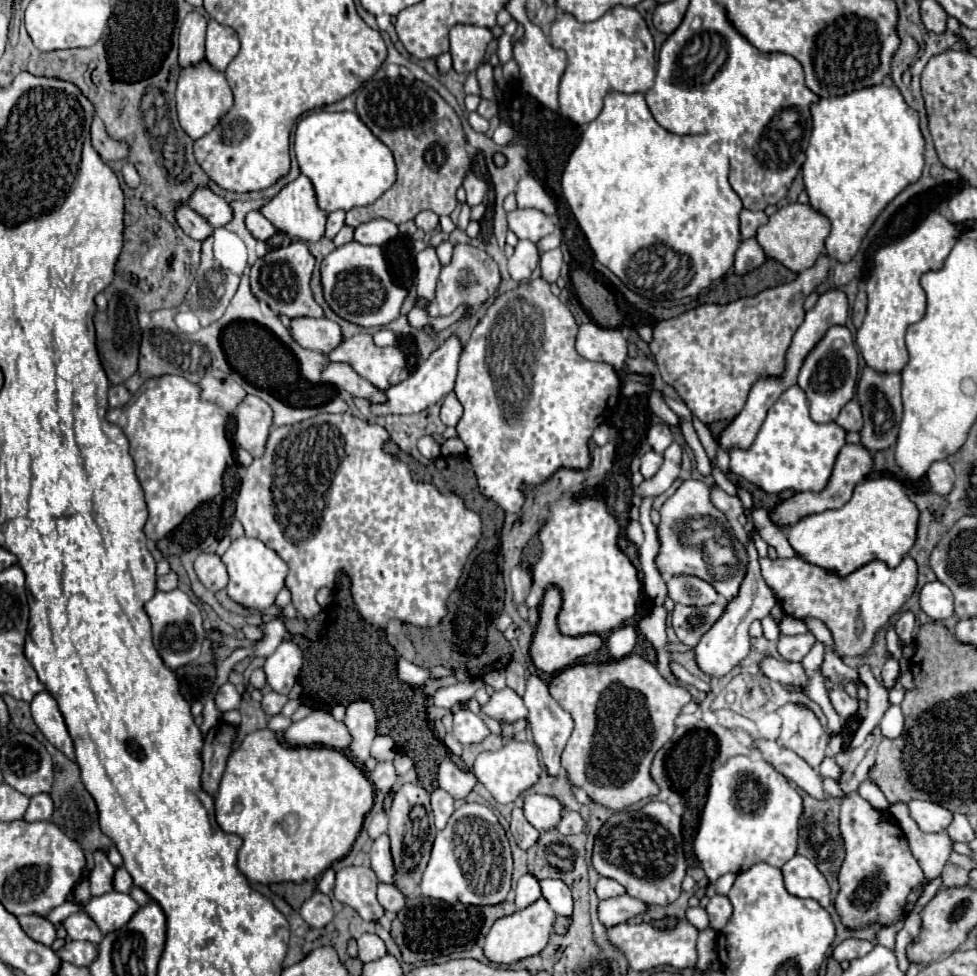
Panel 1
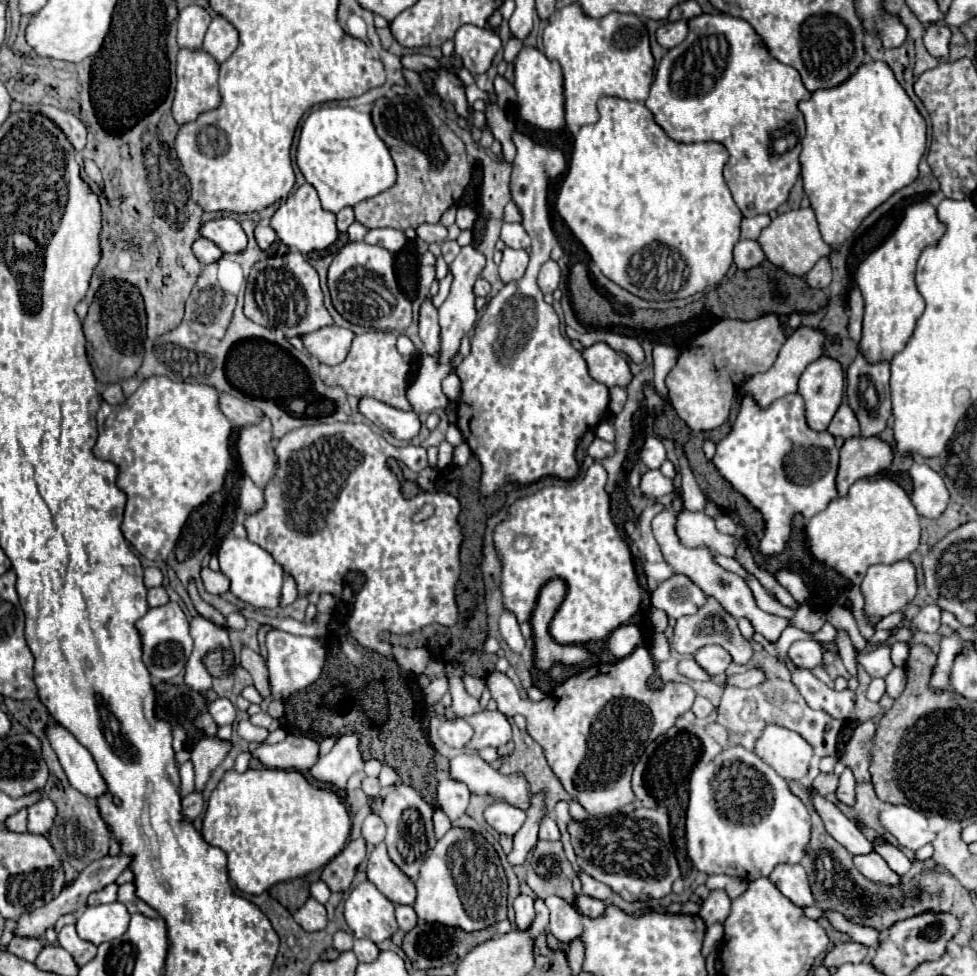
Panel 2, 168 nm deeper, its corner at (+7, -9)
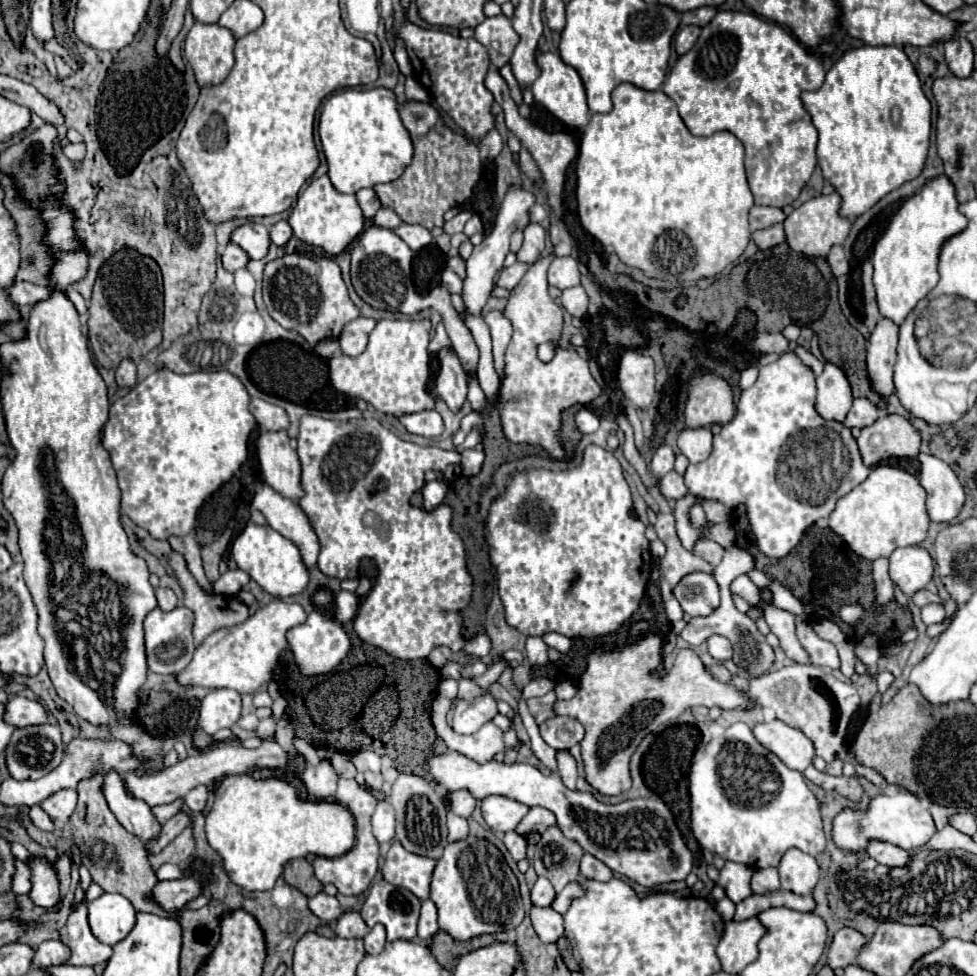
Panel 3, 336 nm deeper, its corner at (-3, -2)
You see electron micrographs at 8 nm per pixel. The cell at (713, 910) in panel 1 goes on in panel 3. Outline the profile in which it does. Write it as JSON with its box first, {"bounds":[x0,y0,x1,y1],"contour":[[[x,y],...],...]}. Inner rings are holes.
{"bounds":[717,861,753,903],"contour":[[[727,861],[725,867],[721,869],[721,877],[719,877],[717,885],[721,885],[727,893],[727,897],[733,903],[737,903],[737,901],[743,901],[745,897],[749,897],[753,893],[751,883],[749,883],[751,875],[753,875],[753,869],[749,869],[747,865]]]}

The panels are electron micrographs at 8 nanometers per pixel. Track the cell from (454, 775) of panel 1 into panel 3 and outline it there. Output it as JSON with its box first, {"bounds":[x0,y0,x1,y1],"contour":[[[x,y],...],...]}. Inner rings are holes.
{"bounds":[451,789,477,817],"contour":[[[459,789],[451,793],[451,811],[461,817],[469,817],[475,805],[477,805],[477,799],[467,789]]]}

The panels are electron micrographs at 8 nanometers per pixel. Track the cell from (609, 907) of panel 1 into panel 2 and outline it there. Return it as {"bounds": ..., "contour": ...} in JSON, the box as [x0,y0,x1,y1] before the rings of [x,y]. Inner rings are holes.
{"bounds":[571,894,605,916],"contour":[[[585,894],[575,896],[571,904],[573,904],[575,908],[579,908],[585,916],[601,916],[601,914],[603,914],[603,908],[605,908],[605,902],[595,900],[595,898],[591,898],[591,896],[585,896]]]}

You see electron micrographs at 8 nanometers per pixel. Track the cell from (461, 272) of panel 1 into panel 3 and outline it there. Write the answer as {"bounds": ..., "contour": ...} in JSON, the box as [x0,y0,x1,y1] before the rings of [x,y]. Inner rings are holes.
{"bounds":[497,261,529,291],"contour":[[[519,261],[515,265],[503,269],[501,275],[499,275],[499,279],[497,279],[497,287],[503,287],[503,289],[511,291],[521,281],[521,277],[525,275],[527,269],[529,269],[529,265],[527,263],[519,263]]]}

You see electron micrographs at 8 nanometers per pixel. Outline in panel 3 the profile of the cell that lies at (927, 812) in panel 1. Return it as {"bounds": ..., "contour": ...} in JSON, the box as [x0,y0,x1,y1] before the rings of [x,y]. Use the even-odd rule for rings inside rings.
{"bounds":[833,791,937,851],"contour":[[[897,791],[891,795],[877,795],[871,799],[871,805],[865,813],[843,809],[833,819],[833,841],[837,847],[849,849],[849,851],[865,851],[871,839],[887,841],[901,849],[911,849],[911,847],[927,843],[935,835],[935,831],[937,829],[935,829],[935,821],[931,813],[925,811],[919,799],[907,791]]]}

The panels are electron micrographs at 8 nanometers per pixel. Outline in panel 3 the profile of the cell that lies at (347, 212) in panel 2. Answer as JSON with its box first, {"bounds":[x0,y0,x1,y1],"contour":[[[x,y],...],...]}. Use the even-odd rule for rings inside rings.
{"bounds":[355,189,381,219],"contour":[[[361,189],[361,191],[355,193],[355,197],[357,197],[357,203],[361,205],[363,217],[365,217],[365,219],[373,219],[375,213],[379,211],[379,207],[381,207],[375,191],[373,191],[373,189]]]}

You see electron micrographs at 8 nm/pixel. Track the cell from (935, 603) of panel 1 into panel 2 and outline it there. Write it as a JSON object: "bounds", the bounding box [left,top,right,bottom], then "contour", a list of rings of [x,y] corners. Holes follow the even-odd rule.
{"bounds":[903,604,941,632],"contour":[[[929,604],[917,612],[915,618],[907,618],[903,622],[911,630],[921,630],[921,632],[937,632],[941,624],[941,608],[937,604]]]}

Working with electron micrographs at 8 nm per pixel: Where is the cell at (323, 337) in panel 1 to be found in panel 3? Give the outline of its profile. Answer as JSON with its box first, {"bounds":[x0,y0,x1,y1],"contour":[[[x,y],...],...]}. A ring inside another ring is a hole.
{"bounds":[339,317,375,355],"contour":[[[357,317],[345,325],[345,329],[339,335],[339,345],[345,355],[359,355],[367,347],[367,337],[375,327],[375,319]]]}

